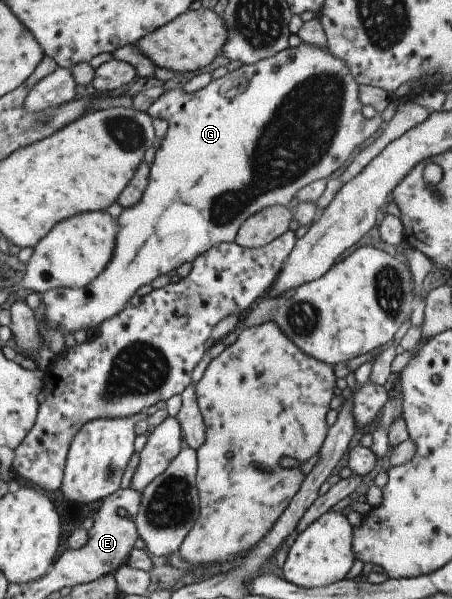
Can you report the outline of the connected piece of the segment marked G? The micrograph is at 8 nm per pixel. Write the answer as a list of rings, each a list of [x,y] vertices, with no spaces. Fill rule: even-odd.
[[[305,43],[299,44],[297,48],[285,48],[285,50],[277,52],[275,56],[258,60],[250,65],[242,65],[236,70],[227,72],[223,77],[215,80],[211,79],[205,88],[201,88],[193,94],[187,94],[181,88],[164,90],[163,94],[147,108],[146,113],[147,116],[157,119],[158,122],[165,123],[166,132],[160,141],[159,148],[155,150],[151,166],[148,166],[149,178],[147,178],[147,186],[141,194],[139,202],[131,208],[122,208],[121,214],[115,219],[119,230],[115,234],[115,248],[113,248],[109,264],[85,288],[53,288],[53,290],[43,292],[41,294],[41,302],[45,306],[42,317],[43,324],[47,328],[59,330],[62,335],[72,334],[75,330],[83,330],[83,328],[99,326],[103,323],[103,320],[119,314],[123,310],[123,306],[127,304],[127,300],[135,295],[135,290],[139,286],[149,284],[160,274],[167,274],[167,272],[171,272],[171,270],[185,262],[193,262],[196,256],[203,254],[211,246],[234,242],[237,229],[246,218],[269,206],[285,206],[294,197],[295,192],[299,188],[303,188],[305,184],[309,184],[313,180],[319,180],[319,178],[326,179],[331,172],[336,172],[343,166],[345,160],[349,158],[349,154],[356,150],[359,144],[368,139],[372,133],[383,125],[379,114],[375,114],[369,119],[363,118],[361,107],[357,83],[353,80],[353,76],[349,74],[347,64],[343,60],[333,58],[326,48]]]

